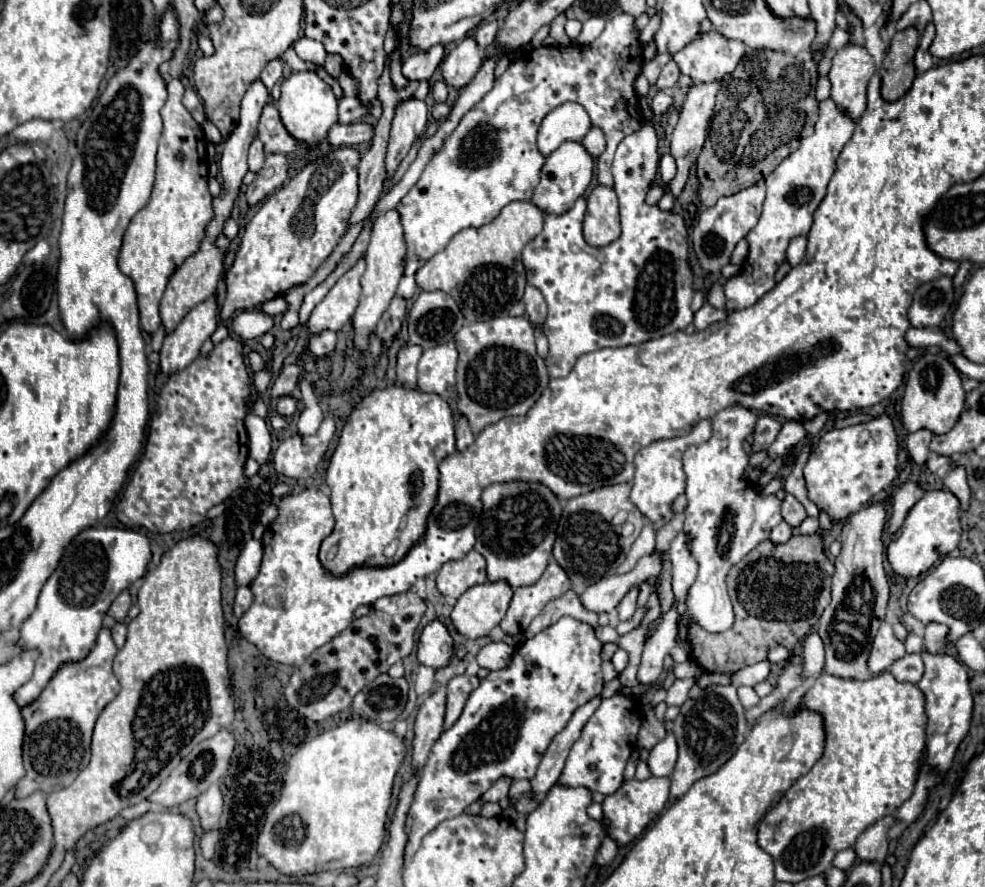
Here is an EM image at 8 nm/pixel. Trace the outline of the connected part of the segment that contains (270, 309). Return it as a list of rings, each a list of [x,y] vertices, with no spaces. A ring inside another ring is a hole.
[[[277,296],[277,298],[269,300],[269,302],[265,302],[265,304],[261,306],[261,310],[263,310],[265,314],[269,314],[269,316],[277,316],[277,314],[283,314],[283,312],[287,310],[287,302],[285,302],[283,296]]]

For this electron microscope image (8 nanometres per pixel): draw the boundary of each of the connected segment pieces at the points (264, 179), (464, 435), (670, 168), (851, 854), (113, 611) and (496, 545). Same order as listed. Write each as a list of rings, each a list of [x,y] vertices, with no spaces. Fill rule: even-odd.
[[[269,154],[265,166],[257,172],[255,180],[249,184],[247,202],[249,206],[259,204],[269,194],[273,194],[289,176],[289,158],[285,154]]]
[[[461,414],[457,420],[457,428],[455,428],[455,436],[457,436],[457,450],[465,450],[471,442],[473,442],[473,432],[469,428],[469,420]]]
[[[669,154],[661,158],[659,170],[661,170],[661,178],[663,178],[663,182],[665,182],[665,184],[667,184],[667,182],[669,182],[669,180],[675,176],[675,166],[671,164],[671,158],[669,158]]]
[[[853,848],[841,850],[841,852],[835,856],[835,860],[833,860],[833,866],[841,868],[841,870],[849,870],[849,868],[853,866],[855,858],[857,858],[857,856],[855,856],[855,850],[853,850]]]
[[[123,590],[111,604],[109,608],[109,616],[113,616],[117,622],[123,622],[127,618],[127,612],[129,612],[129,606],[131,606],[131,596],[127,590]]]
[[[513,480],[485,488],[475,550],[487,560],[487,578],[505,580],[511,588],[531,586],[545,572],[555,544],[555,530],[563,512],[561,500],[539,482]]]

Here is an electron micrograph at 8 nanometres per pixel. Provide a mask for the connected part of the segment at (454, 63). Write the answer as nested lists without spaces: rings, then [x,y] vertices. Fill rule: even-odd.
[[[467,36],[445,56],[445,60],[441,62],[441,74],[447,86],[461,90],[471,82],[481,64],[483,64],[481,48],[471,36]]]

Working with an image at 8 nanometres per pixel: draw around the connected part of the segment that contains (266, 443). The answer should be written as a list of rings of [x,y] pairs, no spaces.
[[[251,414],[251,422],[247,422],[245,426],[249,434],[249,456],[261,464],[271,452],[271,434],[267,430],[267,424],[263,418]]]

